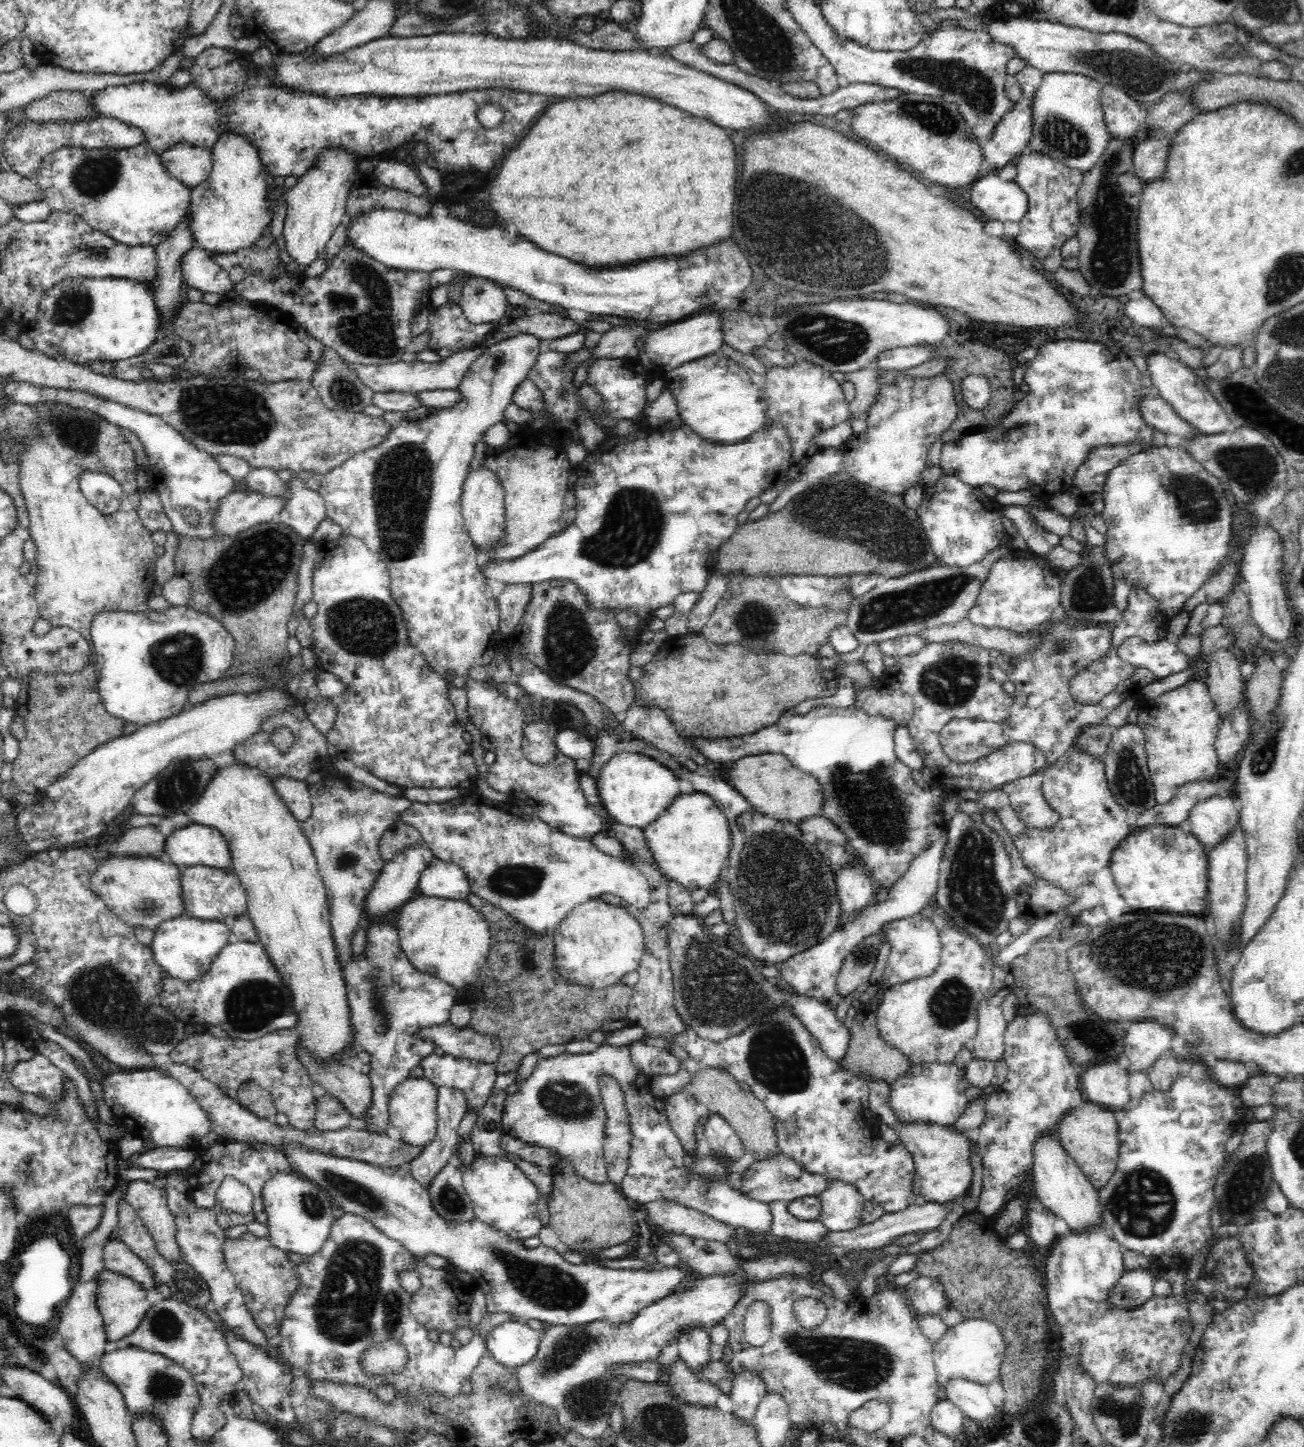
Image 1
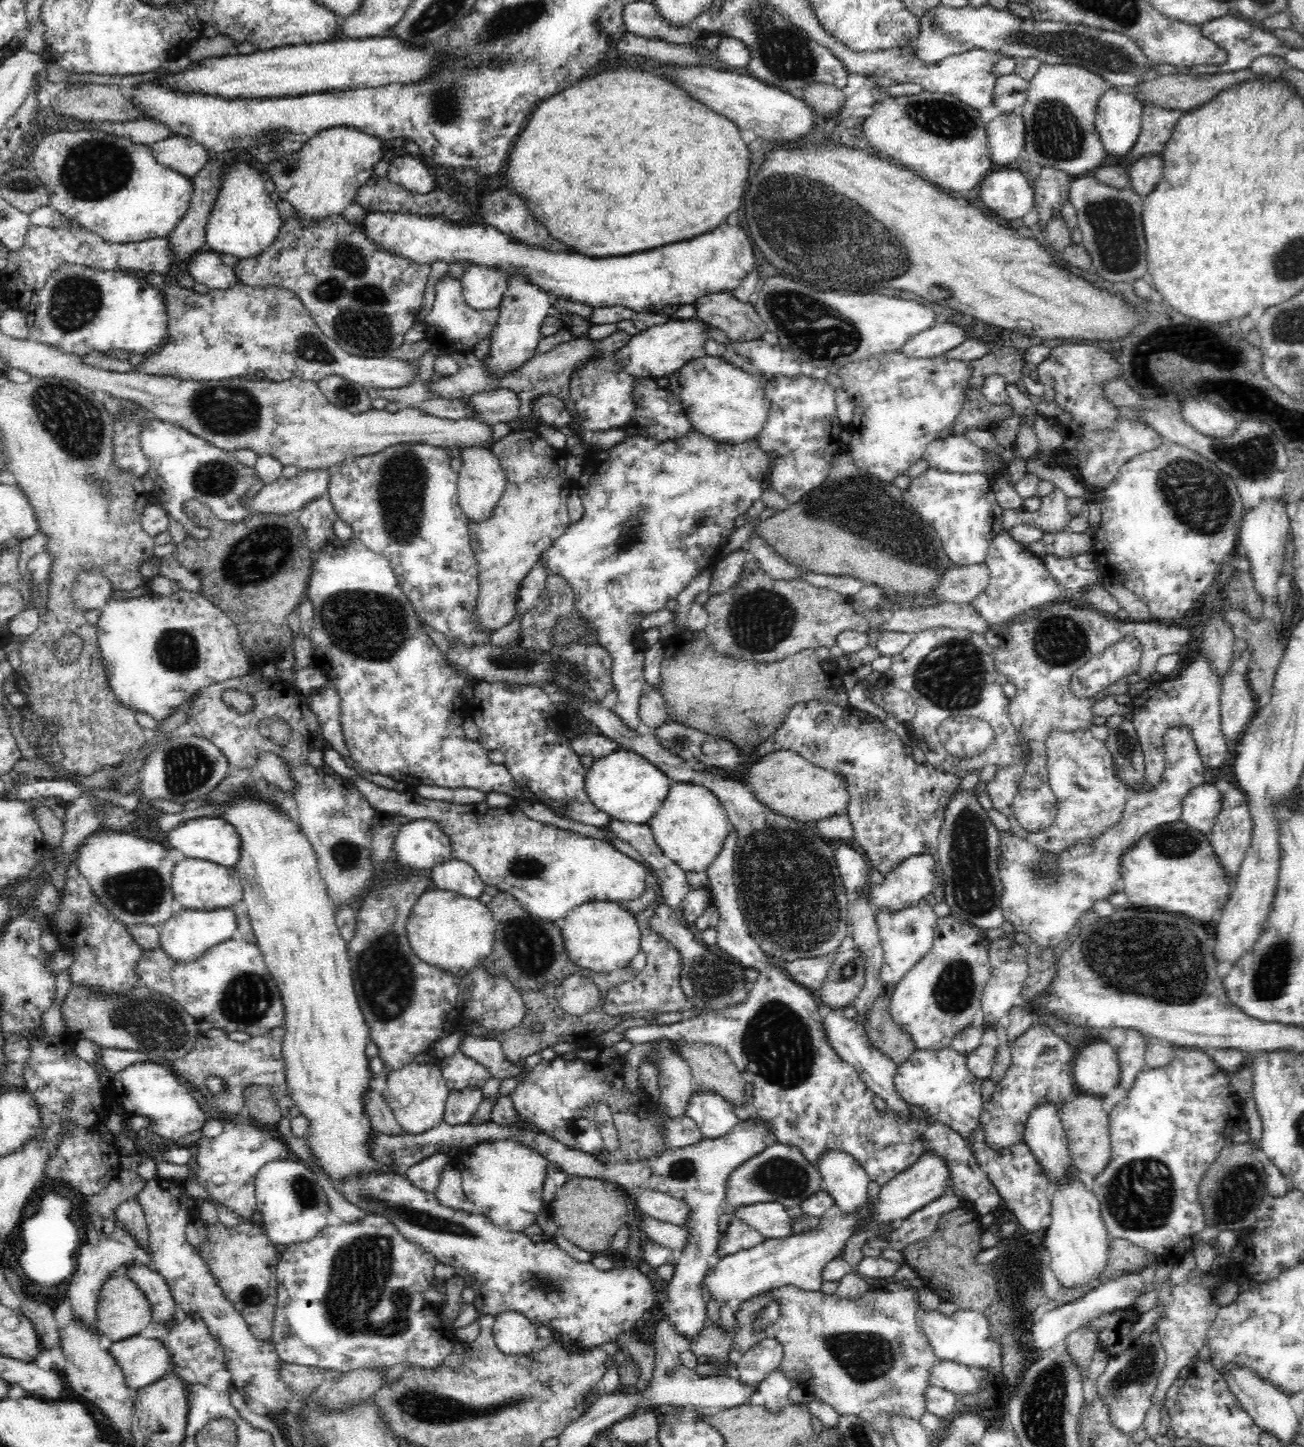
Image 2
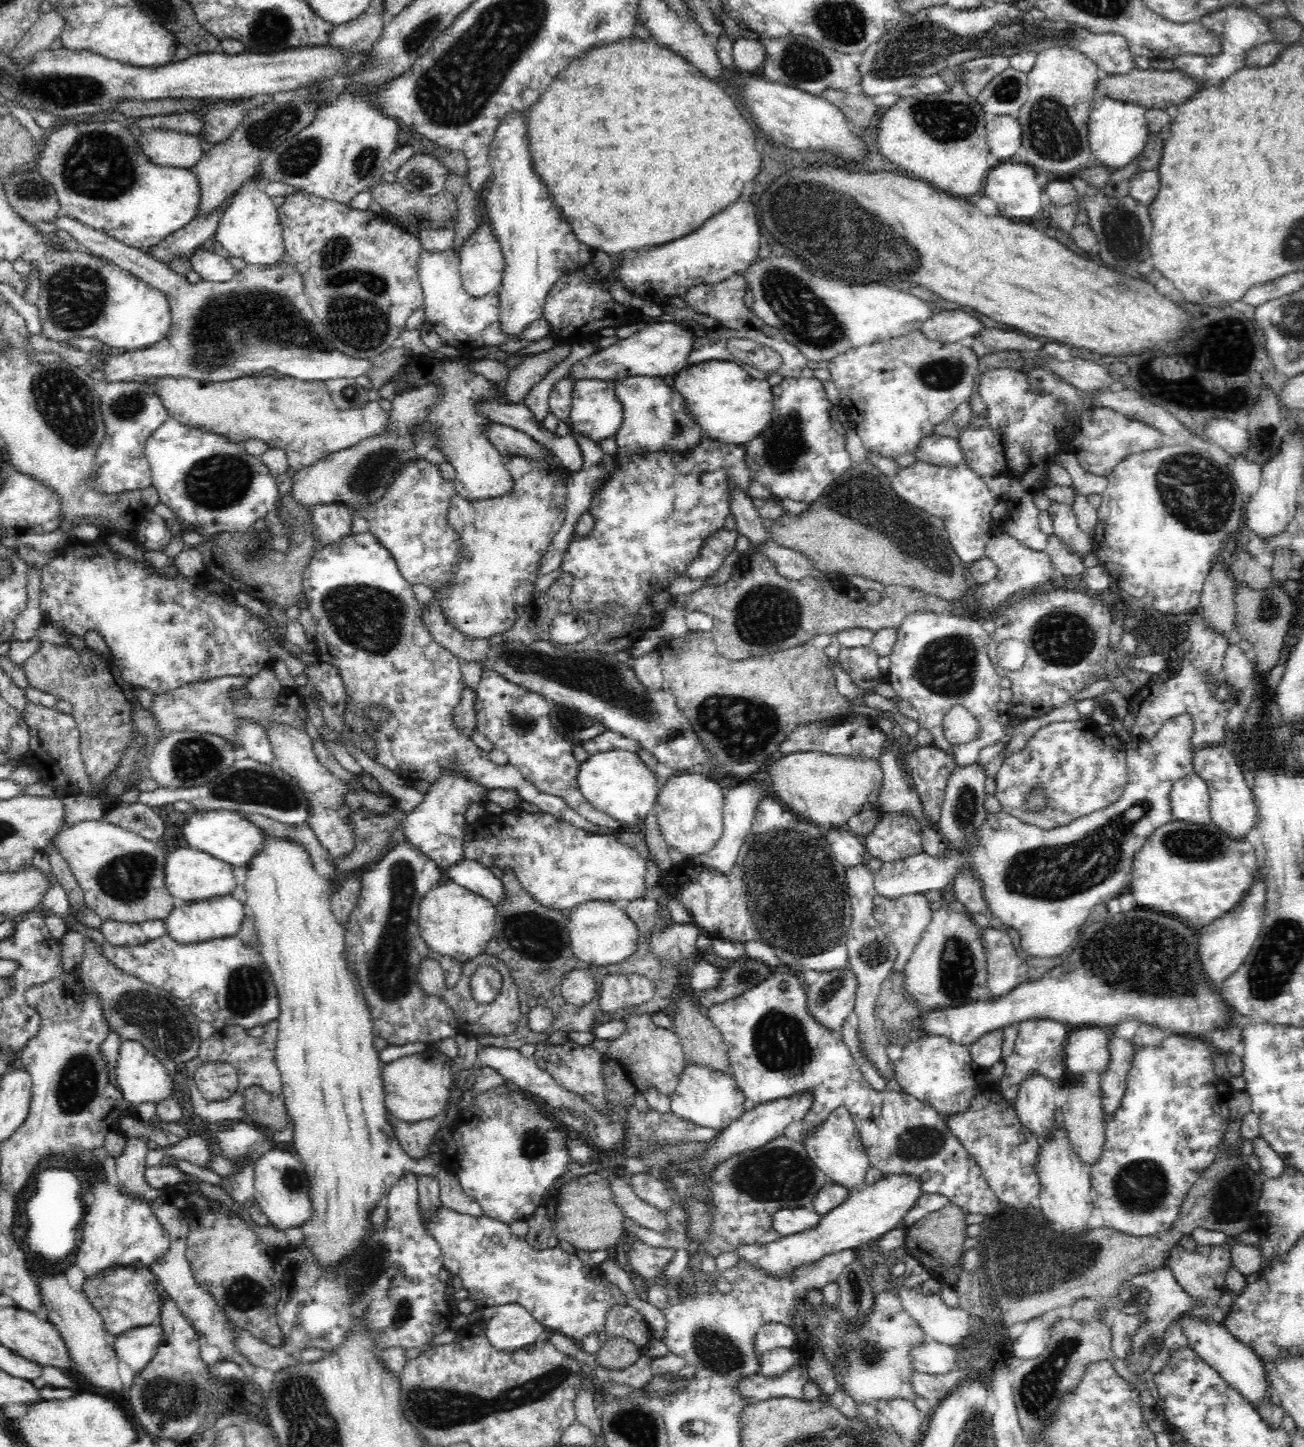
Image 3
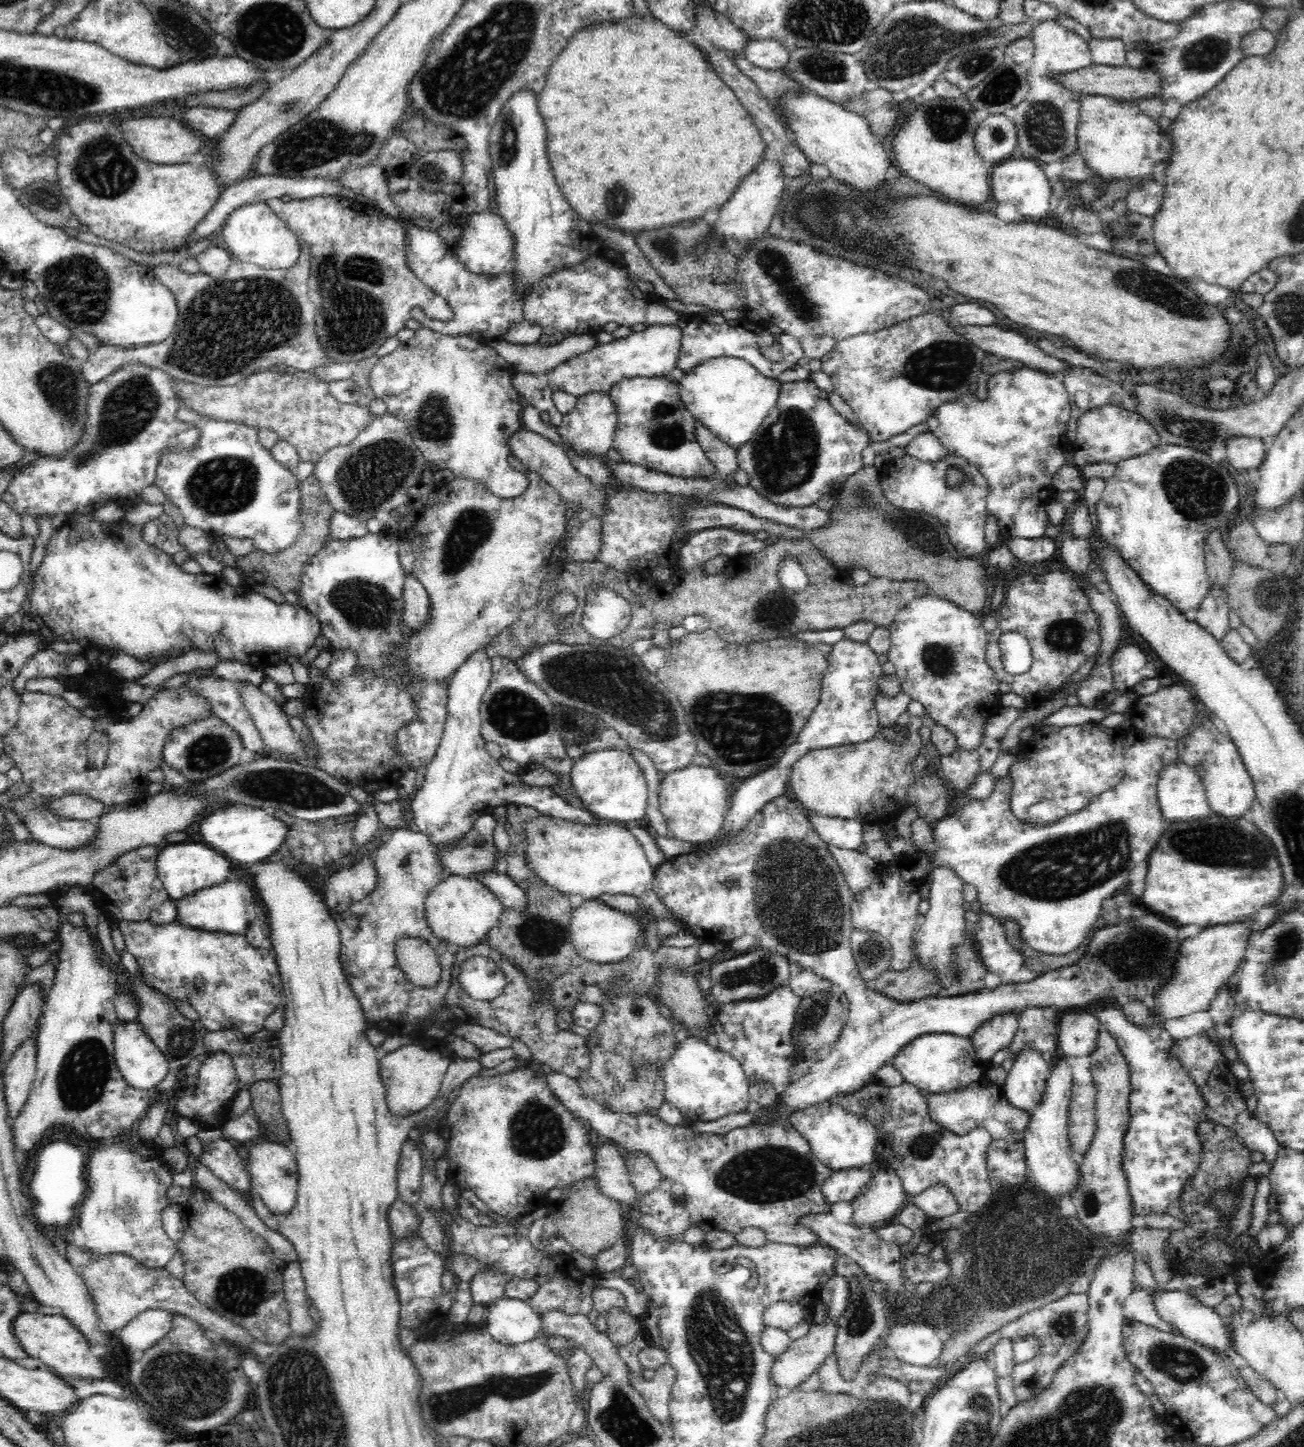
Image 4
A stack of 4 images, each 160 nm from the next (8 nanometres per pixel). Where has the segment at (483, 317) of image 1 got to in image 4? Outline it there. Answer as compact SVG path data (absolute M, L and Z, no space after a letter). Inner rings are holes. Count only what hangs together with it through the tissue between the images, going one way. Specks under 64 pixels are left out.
M477 211L465 216L463 232L456 248L458 260L474 275L498 276L509 270L514 256L515 239L506 219L498 211Z

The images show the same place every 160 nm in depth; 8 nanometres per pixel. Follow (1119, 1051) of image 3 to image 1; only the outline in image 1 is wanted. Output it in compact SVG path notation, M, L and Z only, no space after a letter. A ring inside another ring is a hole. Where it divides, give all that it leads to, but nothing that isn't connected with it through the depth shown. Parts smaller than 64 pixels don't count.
M1156 1021L1133 1022L1125 1034L1122 1051L1129 1060L1128 1074L1148 1070L1160 1054L1171 1048L1173 1038L1170 1028Z

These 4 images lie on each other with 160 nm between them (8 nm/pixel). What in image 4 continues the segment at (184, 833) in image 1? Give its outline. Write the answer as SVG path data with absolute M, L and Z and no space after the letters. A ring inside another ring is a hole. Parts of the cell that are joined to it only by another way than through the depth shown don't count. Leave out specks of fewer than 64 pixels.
M246 804L222 806L208 814L202 822L197 823L198 832L204 838L202 842L222 855L240 862L240 864L254 864L275 853L280 844L286 842L287 826L274 817L263 807L248 806Z

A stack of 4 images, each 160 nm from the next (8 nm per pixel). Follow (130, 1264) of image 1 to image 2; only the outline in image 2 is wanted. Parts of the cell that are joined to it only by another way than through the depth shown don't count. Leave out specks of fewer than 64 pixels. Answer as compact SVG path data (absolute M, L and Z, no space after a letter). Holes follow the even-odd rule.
M144 1264L126 1266L123 1273L135 1280L136 1286L147 1295L152 1306L153 1319L164 1326L172 1326L176 1320L175 1300L165 1279Z

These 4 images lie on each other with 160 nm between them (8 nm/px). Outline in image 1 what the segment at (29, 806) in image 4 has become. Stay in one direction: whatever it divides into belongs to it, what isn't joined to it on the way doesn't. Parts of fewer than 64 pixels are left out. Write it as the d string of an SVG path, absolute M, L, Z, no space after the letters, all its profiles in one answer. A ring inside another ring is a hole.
M108 856L101 864L95 864L89 874L89 884L121 921L155 931L161 922L186 915L181 897L181 870L175 863L162 858Z

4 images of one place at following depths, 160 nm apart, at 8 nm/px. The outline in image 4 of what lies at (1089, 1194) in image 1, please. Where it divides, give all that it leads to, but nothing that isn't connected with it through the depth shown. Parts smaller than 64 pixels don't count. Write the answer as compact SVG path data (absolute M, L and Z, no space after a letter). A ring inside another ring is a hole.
M1031 1045L1022 1047L1013 1056L1006 1080L1002 1084L1008 1102L1020 1110L1028 1113L1032 1111L1044 1090L1050 1069L1051 1064L1048 1064L1042 1051Z

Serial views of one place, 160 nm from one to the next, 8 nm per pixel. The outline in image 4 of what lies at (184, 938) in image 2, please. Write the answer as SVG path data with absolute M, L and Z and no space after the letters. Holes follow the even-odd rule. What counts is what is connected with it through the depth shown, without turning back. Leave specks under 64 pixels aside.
M235 874L224 882L213 883L213 886L204 887L195 894L176 901L176 921L198 929L244 935L253 919L255 906L252 886L244 883L240 874Z

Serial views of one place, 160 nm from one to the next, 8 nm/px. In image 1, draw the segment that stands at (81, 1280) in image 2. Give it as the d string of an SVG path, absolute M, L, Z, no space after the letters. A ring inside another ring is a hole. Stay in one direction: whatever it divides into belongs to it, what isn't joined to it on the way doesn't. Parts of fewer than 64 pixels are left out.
M100 1277L88 1282L78 1282L71 1290L69 1298L66 1300L66 1306L60 1314L60 1322L58 1322L58 1334L62 1336L63 1347L73 1356L76 1362L93 1362L97 1358L102 1358L106 1353L104 1346L107 1339L104 1321L98 1305L96 1305L96 1298L98 1298L98 1284Z

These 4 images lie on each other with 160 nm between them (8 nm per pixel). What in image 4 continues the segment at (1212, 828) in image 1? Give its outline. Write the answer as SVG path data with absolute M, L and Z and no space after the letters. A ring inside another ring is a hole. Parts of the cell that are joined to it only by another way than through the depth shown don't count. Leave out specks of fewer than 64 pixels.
M1182 760L1168 762L1157 780L1157 804L1166 821L1205 820L1210 816L1204 784Z

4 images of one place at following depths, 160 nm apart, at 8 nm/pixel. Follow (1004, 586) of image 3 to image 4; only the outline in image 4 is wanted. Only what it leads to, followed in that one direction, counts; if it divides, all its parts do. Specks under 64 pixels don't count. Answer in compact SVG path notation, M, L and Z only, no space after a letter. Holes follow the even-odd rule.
M1044 534L1040 538L1008 537L1003 544L1010 548L1010 553L1014 557L1030 566L1036 562L1046 562L1056 558L1056 543L1050 535Z

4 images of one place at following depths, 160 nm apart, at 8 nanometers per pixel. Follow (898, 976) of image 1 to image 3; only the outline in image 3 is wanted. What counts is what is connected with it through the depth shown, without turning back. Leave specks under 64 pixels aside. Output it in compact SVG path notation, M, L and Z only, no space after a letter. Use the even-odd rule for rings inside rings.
M922 894L902 895L898 898L888 898L888 896L878 895L873 898L873 918L880 924L888 940L896 947L897 957L892 970L894 973L902 972L905 964L910 960L916 944L920 942L922 932L926 930L929 919L932 918L932 908L930 902Z

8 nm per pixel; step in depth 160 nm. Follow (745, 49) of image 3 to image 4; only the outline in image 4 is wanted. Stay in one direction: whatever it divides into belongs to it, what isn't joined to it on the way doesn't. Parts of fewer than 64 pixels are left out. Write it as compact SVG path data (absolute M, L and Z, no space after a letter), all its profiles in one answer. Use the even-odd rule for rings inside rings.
M751 39L742 54L748 62L765 70L781 70L788 62L790 53L774 39Z

